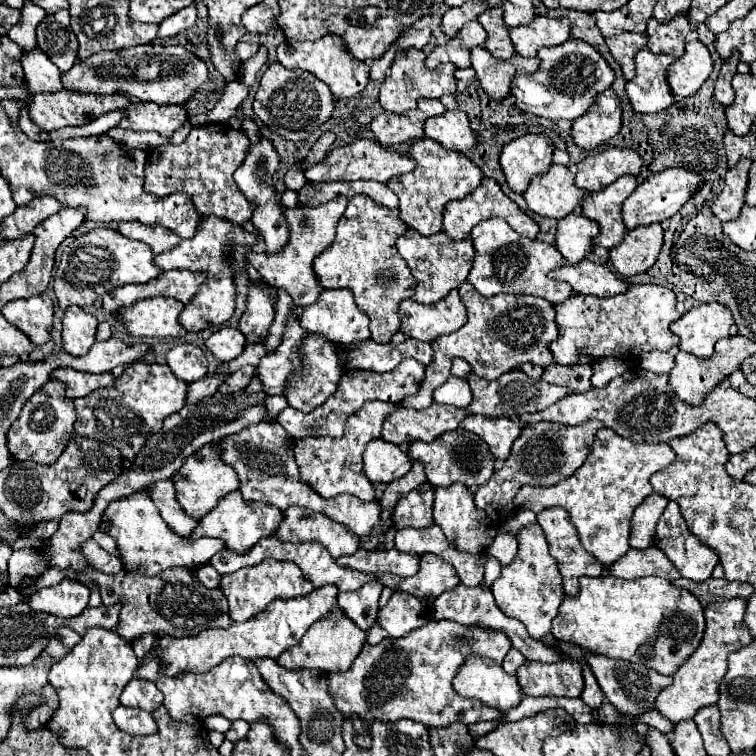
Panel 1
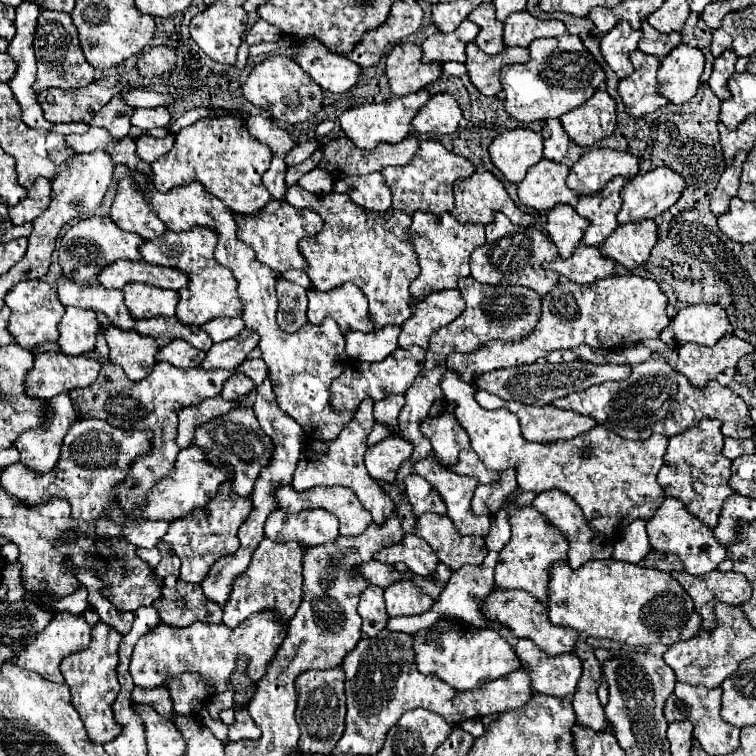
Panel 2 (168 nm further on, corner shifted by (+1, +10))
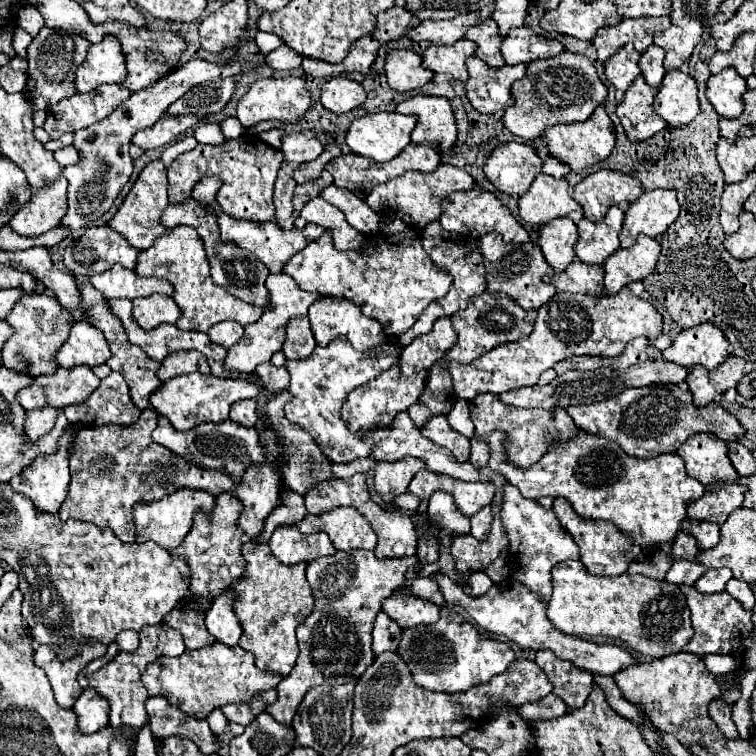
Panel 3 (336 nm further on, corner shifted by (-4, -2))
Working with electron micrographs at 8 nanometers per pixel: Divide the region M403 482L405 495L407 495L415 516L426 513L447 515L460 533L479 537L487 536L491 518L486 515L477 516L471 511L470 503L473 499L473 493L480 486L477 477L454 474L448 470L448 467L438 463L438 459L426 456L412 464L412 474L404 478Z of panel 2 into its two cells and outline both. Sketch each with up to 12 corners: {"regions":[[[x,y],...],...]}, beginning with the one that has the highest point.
{"regions":[[[426,456],[412,474],[431,483],[464,535],[487,536],[491,518],[471,511],[475,476]],[[410,474],[403,480],[415,516],[447,515],[431,483]]]}

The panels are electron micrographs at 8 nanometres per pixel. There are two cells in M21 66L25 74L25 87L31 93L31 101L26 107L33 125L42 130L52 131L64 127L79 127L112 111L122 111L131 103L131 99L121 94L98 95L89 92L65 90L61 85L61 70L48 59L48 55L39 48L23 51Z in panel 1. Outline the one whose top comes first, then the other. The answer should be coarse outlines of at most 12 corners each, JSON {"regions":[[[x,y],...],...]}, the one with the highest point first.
{"regions":[[[39,48],[23,51],[29,93],[63,90],[61,70]],[[63,89],[26,109],[45,131],[83,126],[131,99]]]}

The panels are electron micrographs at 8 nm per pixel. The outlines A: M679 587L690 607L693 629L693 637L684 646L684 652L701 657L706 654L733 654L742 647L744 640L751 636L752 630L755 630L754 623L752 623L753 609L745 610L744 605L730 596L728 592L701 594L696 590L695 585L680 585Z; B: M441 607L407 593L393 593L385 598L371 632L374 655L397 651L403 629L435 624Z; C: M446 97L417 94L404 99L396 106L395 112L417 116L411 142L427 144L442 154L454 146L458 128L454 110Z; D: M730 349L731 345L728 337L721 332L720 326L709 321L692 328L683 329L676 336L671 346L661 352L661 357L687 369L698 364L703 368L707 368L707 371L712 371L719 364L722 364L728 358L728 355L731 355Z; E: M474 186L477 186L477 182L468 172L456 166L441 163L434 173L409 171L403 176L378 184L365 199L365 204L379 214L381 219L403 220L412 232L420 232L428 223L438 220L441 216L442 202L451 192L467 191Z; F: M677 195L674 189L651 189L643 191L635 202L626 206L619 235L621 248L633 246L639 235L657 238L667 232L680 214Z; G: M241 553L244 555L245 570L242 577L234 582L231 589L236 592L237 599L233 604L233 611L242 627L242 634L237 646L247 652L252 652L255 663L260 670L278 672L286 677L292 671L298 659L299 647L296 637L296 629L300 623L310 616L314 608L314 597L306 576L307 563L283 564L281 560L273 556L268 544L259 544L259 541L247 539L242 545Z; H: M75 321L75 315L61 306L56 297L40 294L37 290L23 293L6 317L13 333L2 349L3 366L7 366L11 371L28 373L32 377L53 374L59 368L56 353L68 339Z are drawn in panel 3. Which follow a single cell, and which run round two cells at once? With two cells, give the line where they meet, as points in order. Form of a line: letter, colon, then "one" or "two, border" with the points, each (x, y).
A: one
B: two, border (381, 610), (392, 618), (403, 628)
C: one
D: one
E: one
F: one
G: one
H: one

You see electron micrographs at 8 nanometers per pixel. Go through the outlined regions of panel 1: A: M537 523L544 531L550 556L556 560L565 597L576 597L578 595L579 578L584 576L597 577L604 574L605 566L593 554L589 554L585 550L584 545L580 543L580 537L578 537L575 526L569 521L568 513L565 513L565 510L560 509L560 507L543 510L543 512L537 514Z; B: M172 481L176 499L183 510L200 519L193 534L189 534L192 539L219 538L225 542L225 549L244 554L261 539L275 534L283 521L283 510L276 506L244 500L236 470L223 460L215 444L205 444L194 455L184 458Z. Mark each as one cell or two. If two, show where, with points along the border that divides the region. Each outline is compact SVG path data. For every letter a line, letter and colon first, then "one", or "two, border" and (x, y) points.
A: one
B: two, border (238, 489), (224, 495), (200, 519)

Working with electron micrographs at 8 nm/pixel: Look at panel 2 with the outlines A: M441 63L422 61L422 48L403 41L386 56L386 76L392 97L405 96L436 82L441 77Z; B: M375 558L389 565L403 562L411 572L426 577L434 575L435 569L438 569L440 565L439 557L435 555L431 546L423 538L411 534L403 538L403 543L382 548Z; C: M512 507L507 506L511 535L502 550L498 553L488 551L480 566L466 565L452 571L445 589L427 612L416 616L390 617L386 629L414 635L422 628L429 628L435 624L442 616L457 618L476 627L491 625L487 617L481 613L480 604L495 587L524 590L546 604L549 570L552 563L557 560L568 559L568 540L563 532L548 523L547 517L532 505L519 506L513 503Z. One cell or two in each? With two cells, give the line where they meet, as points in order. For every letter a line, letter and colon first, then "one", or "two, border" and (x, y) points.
A: one
B: one
C: two, border (498, 553), (493, 573), (493, 580), (496, 586)

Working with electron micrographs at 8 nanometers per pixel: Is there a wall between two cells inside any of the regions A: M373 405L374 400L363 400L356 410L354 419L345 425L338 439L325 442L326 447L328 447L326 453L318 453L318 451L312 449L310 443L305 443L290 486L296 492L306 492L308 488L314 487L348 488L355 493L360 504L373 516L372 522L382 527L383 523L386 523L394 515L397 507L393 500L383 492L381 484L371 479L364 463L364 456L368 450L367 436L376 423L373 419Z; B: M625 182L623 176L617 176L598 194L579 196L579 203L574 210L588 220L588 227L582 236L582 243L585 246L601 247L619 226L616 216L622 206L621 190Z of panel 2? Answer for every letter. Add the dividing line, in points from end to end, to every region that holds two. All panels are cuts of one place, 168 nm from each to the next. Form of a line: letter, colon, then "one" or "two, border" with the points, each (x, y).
A: one
B: one

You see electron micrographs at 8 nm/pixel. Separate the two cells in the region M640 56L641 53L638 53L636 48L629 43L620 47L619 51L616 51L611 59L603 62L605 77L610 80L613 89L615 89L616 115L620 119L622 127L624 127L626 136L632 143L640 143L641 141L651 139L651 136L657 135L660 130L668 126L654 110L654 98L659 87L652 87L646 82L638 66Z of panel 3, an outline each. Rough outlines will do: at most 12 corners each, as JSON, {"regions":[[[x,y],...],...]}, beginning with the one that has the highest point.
{"regions":[[[624,44],[603,62],[619,103],[641,74],[641,53]],[[641,73],[617,103],[632,143],[668,126],[653,107],[659,87]]]}

